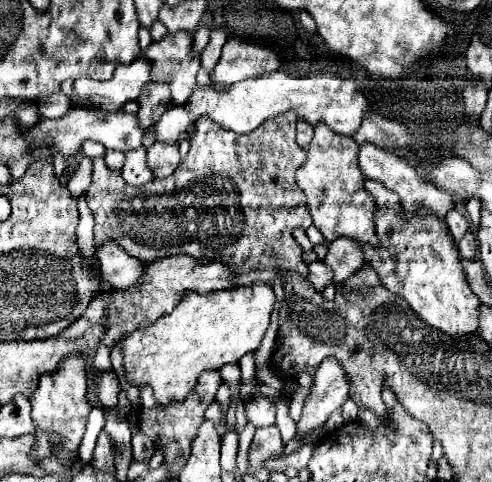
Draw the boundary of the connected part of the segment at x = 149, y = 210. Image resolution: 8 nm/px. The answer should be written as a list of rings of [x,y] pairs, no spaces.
[[[284,112],[276,118],[270,118],[266,122],[260,124],[260,128],[252,130],[250,134],[236,134],[232,130],[220,128],[220,124],[216,124],[210,116],[200,116],[196,120],[196,136],[190,140],[190,152],[188,156],[180,162],[180,166],[176,168],[176,172],[164,179],[154,179],[144,186],[130,186],[124,182],[124,178],[118,172],[112,172],[102,158],[94,158],[94,166],[92,166],[92,184],[86,192],[86,202],[94,214],[94,242],[96,244],[104,244],[104,240],[112,240],[114,244],[118,244],[120,248],[124,248],[126,252],[130,252],[132,256],[138,256],[144,262],[154,262],[158,258],[166,258],[172,254],[188,254],[194,258],[206,258],[206,260],[220,260],[224,264],[228,264],[234,272],[248,272],[254,268],[266,270],[266,268],[282,268],[282,270],[292,270],[298,272],[302,276],[308,276],[308,266],[302,260],[302,248],[300,244],[292,238],[292,230],[296,226],[300,228],[308,228],[312,224],[312,216],[310,210],[306,206],[306,196],[304,192],[298,188],[296,184],[296,170],[304,164],[306,160],[306,152],[296,144],[296,120],[298,116],[294,112]]]

